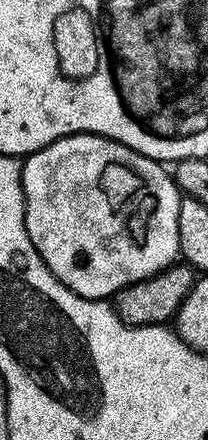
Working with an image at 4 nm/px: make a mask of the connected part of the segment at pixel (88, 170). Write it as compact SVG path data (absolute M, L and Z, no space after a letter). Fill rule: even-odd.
M67 135L64 139L54 141L42 149L38 149L33 155L23 160L20 176L22 177L22 189L24 190L24 220L26 221L26 233L30 233L30 241L34 241L34 249L42 257L42 261L74 293L78 293L87 299L103 299L114 297L122 289L134 285L143 279L149 279L159 271L165 271L167 267L177 262L180 254L178 245L178 209L180 208L181 193L176 187L176 180L171 174L164 171L163 162L146 157L126 145L116 143L101 135Z

